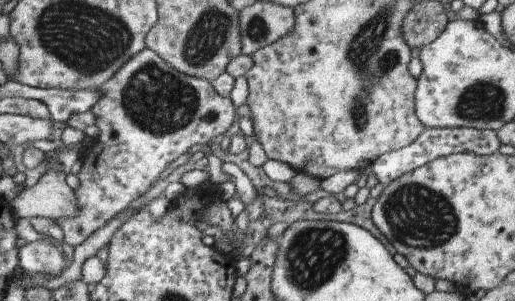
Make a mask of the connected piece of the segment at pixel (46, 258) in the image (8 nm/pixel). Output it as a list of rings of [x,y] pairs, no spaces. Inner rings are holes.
[[[49,241],[28,243],[19,252],[19,266],[29,274],[49,274],[58,276],[67,265],[67,261],[57,247]]]

